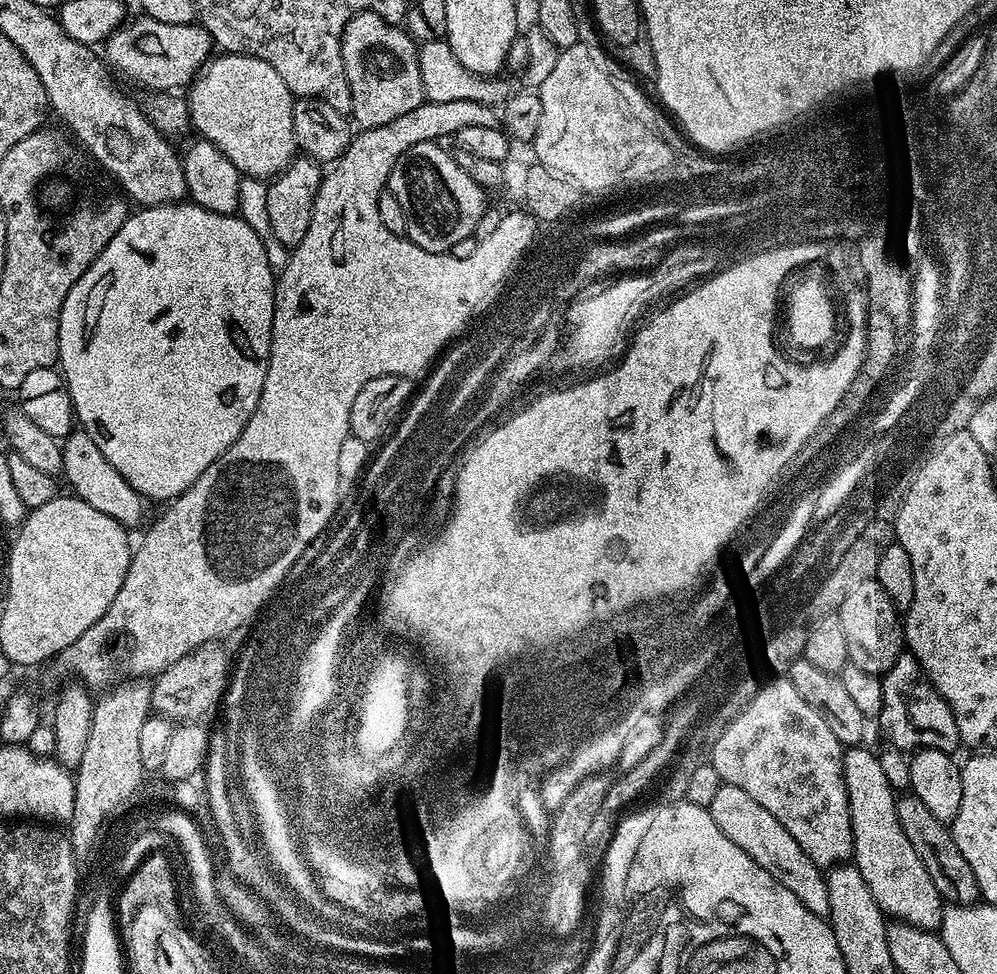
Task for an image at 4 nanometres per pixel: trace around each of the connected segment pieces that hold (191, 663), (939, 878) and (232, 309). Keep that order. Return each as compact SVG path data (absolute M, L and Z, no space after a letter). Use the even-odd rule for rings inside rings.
M220 642L203 644L200 648L194 649L186 658L174 662L165 672L155 677L152 684L152 712L158 716L165 716L167 720L171 720L174 716L196 715L201 709L207 708L209 701L223 697L230 675L230 654L228 658L228 652L222 645L223 643Z
M911 794L897 795L896 813L898 826L902 826L902 834L910 838L910 846L914 846L914 854L922 858L922 866L926 866L926 874L930 874L930 882L934 882L934 890L938 890L941 900L957 904L977 903L981 899L978 878L974 878L974 870L970 870L970 862L962 858L962 850L958 850L958 842L954 842L951 827L938 822L933 812L922 803L922 798Z
M181 202L133 211L122 230L110 238L102 254L98 254L86 274L82 274L70 294L66 294L60 315L58 368L68 385L75 419L82 431L94 438L94 446L102 450L106 462L110 462L110 466L114 466L114 470L118 470L118 474L122 474L122 478L126 478L126 482L130 482L141 496L149 501L163 502L171 502L181 496L240 437L246 422L250 422L262 398L262 382L266 382L268 373L275 293L276 276L267 265L266 250L247 222L236 214L214 214L197 204Z

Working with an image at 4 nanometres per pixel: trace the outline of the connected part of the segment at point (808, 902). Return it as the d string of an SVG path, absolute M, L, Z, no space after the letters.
M721 783L718 794L714 794L714 802L710 802L707 810L718 830L722 830L722 834L726 834L734 846L746 850L746 854L750 854L750 858L754 858L754 862L766 870L766 874L782 882L782 886L786 886L786 890L790 890L790 894L794 894L794 898L798 898L798 902L802 902L810 914L827 917L830 890L825 873L814 862L810 862L810 854L806 854L806 850L794 842L790 830L786 830L786 826L782 826L782 822L778 822L778 818L774 818L766 806L754 802L746 790Z

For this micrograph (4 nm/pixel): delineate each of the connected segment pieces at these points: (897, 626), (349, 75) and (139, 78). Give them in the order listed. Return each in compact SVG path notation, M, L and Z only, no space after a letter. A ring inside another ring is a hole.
M874 578L862 582L842 602L840 616L850 663L866 670L866 674L883 677L898 662L906 648L901 613L897 612L894 602L890 602L886 590L882 590Z
M359 12L350 18L342 34L342 62L346 82L350 82L350 116L360 128L386 126L386 122L394 122L424 103L419 57L417 41L403 27L386 22L376 12Z
M143 14L137 16L137 20L129 19L113 36L108 37L102 48L107 63L117 73L120 71L144 88L154 88L152 90L158 94L168 94L191 85L213 55L212 35L196 22L171 24Z

